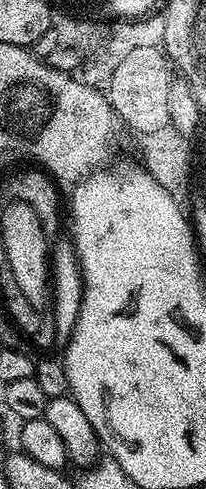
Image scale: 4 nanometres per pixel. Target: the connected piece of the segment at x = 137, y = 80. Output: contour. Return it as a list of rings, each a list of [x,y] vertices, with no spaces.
[[[141,46],[126,53],[120,65],[111,66],[104,94],[112,109],[118,114],[123,128],[135,131],[135,136],[153,133],[156,129],[170,125],[167,94],[172,80],[172,64],[161,46]]]

